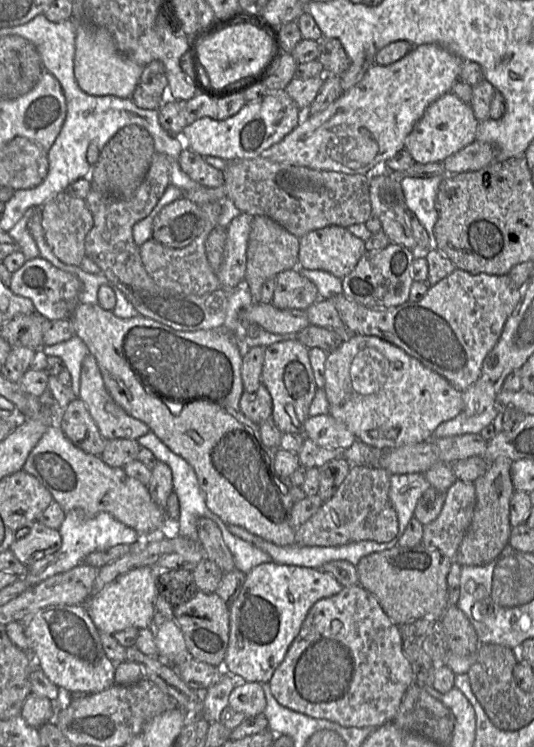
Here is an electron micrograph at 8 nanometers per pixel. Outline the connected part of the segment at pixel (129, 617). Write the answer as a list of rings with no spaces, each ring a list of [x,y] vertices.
[[[153,567],[136,568],[120,575],[99,592],[93,593],[84,606],[97,629],[101,633],[113,635],[132,627],[153,627],[154,602],[159,594],[156,574],[157,570]]]

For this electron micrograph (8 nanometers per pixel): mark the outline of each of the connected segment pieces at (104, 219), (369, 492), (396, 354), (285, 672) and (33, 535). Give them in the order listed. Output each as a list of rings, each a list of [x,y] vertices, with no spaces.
[[[156,152],[153,155],[149,170],[135,192],[129,198],[111,197],[109,194],[101,194],[91,189],[85,198],[88,209],[93,217],[93,227],[85,238],[85,256],[90,258],[104,275],[113,283],[134,306],[140,316],[154,320],[178,331],[199,331],[211,329],[223,329],[228,306],[228,292],[224,289],[217,289],[204,295],[184,295],[161,288],[146,272],[139,246],[133,240],[133,226],[140,220],[147,217],[157,202],[170,185],[171,164],[166,155]]]
[[[351,466],[351,469],[330,500],[296,529],[296,543],[306,546],[341,546],[351,542],[371,540],[389,542],[398,533],[396,511],[389,499],[390,473],[371,466]]]
[[[351,334],[336,350],[327,354],[323,390],[329,403],[329,415],[343,423],[358,441],[382,450],[431,440],[436,428],[455,418],[464,407],[462,392],[444,377],[376,336]]]
[[[361,585],[343,587],[338,594],[322,598],[310,608],[298,635],[269,681],[272,695],[281,705],[312,718],[326,719],[343,727],[356,728],[380,727],[390,723],[398,711],[404,694],[413,683],[413,667],[404,653],[399,626],[387,616],[377,598]]]
[[[35,521],[30,526],[29,533],[16,539],[10,546],[10,551],[26,566],[53,554],[62,544],[58,529],[49,528]]]

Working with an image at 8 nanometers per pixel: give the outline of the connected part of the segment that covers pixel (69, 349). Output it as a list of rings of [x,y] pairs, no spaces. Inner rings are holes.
[[[74,335],[71,339],[65,342],[52,346],[44,345],[41,350],[47,356],[58,357],[64,362],[66,369],[71,375],[71,389],[75,398],[78,397],[82,362],[84,358],[90,354],[87,345],[77,335]]]

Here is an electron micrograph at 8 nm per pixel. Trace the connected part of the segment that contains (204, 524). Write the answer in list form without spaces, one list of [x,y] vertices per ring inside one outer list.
[[[201,517],[197,521],[199,543],[207,558],[215,562],[225,573],[236,568],[233,555],[223,541],[222,532],[211,519]]]

